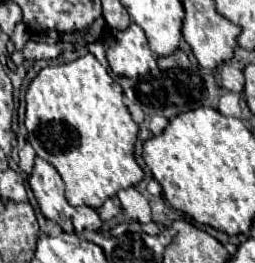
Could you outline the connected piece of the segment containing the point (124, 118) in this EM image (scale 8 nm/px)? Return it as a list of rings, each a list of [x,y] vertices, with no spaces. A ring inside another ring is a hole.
[[[85,54],[67,64],[47,66],[37,74],[27,90],[25,126],[29,130],[27,140],[35,154],[51,162],[61,174],[65,182],[65,198],[71,206],[89,206],[97,210],[119,190],[137,186],[143,180],[143,170],[135,162],[133,154],[139,126],[123,104],[123,88],[109,76],[105,66],[101,66],[93,54]]]

